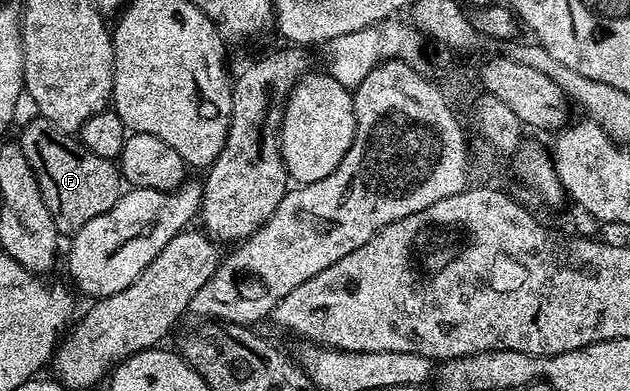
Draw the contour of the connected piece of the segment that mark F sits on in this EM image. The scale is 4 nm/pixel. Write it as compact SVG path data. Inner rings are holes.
M41 119L21 126L20 133L24 159L28 159L28 167L32 167L36 183L40 183L40 195L44 195L48 211L52 211L59 234L72 235L80 231L88 219L104 215L104 211L122 198L124 178L119 166L114 161L100 159L100 155L92 155L77 136Z

